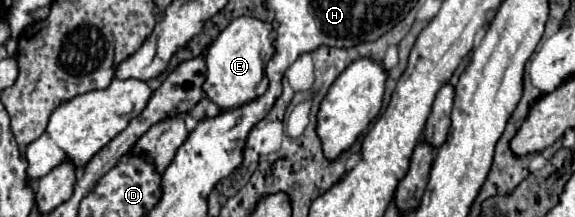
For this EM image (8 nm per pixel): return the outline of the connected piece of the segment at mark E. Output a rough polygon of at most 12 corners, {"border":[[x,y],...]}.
{"border":[[234,19],[206,51],[204,93],[224,109],[254,101],[272,23]]}

